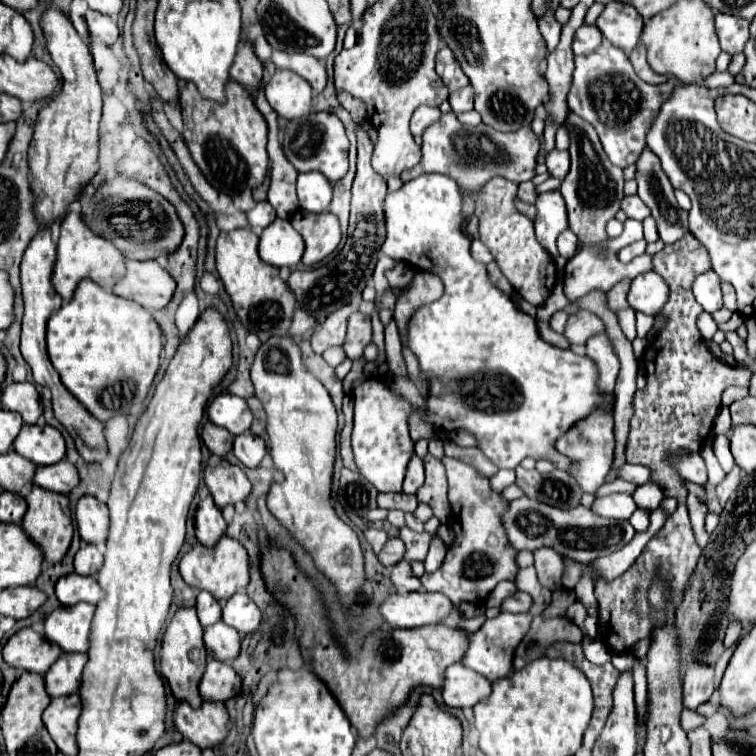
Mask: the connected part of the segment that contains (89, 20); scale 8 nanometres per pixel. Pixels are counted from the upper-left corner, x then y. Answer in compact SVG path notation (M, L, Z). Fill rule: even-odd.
M88 10L86 12L86 24L88 24L88 30L90 30L90 36L102 40L104 44L112 46L116 40L118 40L118 26L116 26L116 20L106 16L106 14L96 14L94 10Z

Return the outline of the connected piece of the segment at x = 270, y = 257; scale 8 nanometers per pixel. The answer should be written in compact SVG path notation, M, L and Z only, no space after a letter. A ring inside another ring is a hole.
M276 218L272 224L268 224L260 236L258 246L260 258L276 268L288 266L294 268L300 264L300 258L304 254L304 240L302 236L292 228L288 220Z

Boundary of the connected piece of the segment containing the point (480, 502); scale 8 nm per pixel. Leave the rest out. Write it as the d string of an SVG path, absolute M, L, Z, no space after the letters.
M444 456L442 464L446 466L448 474L448 500L454 506L450 528L454 530L456 540L448 548L442 566L432 574L424 574L420 580L428 592L448 596L454 606L458 606L462 600L482 604L498 582L514 580L520 570L516 564L518 550L512 550L504 524L500 522L500 514L508 510L508 500L490 488L488 478L476 474L472 466L458 462L458 458Z

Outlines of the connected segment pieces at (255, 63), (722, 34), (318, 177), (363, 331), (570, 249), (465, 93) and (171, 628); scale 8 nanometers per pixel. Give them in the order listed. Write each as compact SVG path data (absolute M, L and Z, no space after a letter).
M244 42L242 48L238 50L230 76L232 76L232 80L246 86L250 94L256 94L256 90L262 82L262 62L258 60L258 56L254 52L252 42Z
M716 14L716 34L720 38L720 46L728 54L738 54L744 50L744 44L750 38L748 32L750 22L730 16L730 14Z
M320 172L298 174L296 191L301 209L320 214L330 206L332 186Z
M354 312L348 318L348 334L344 340L344 352L350 360L356 360L362 356L364 348L372 342L372 326L370 318L362 312Z
M566 230L560 238L558 238L558 250L560 250L560 256L564 256L566 260L576 256L576 250L580 250L580 244L578 244L578 238L576 234L572 234L570 230Z
M466 86L464 90L454 90L448 98L450 106L452 106L452 112L460 114L460 112L466 112L466 110L472 110L472 86Z
M180 608L172 622L168 624L164 638L162 638L162 650L160 650L160 672L166 678L166 682L170 684L170 690L174 694L176 700L186 700L188 704L192 704L194 708L202 706L202 698L198 692L198 684L200 678L204 674L204 666L206 666L206 646L202 642L202 626L200 620L196 616L194 608Z

